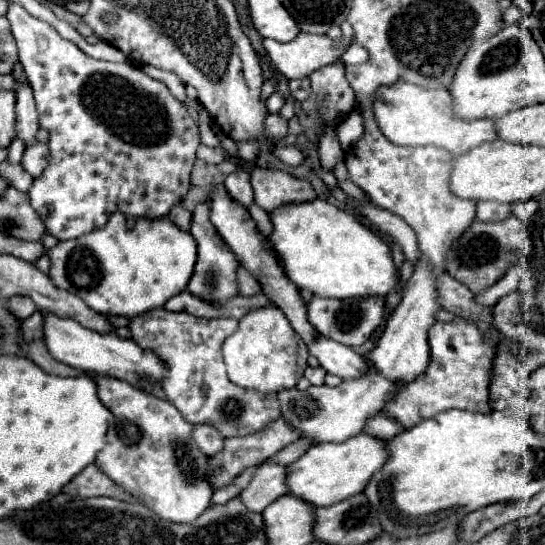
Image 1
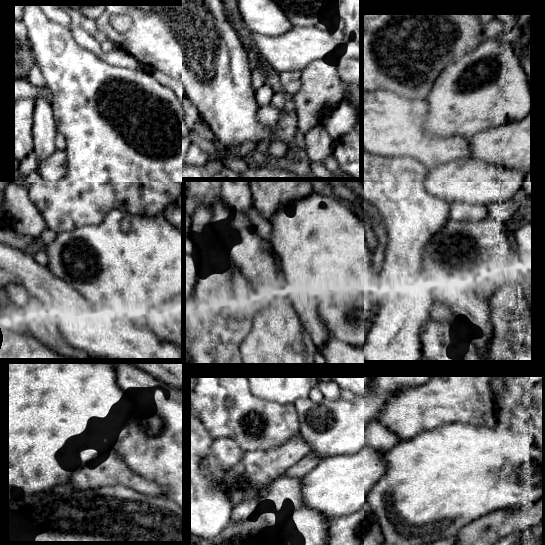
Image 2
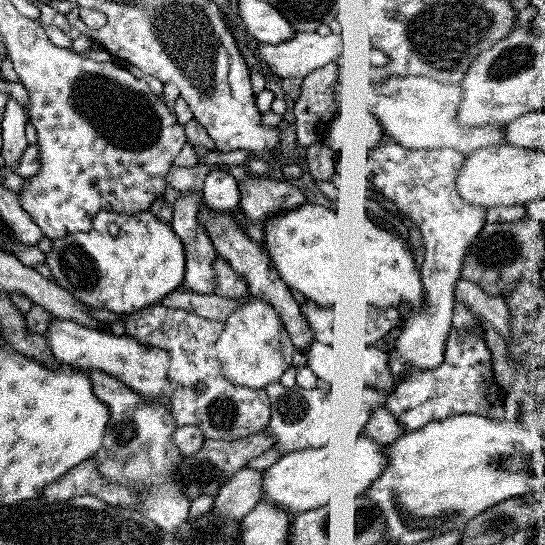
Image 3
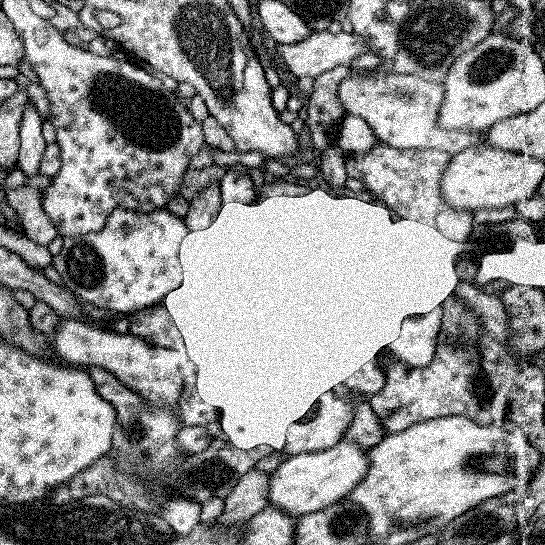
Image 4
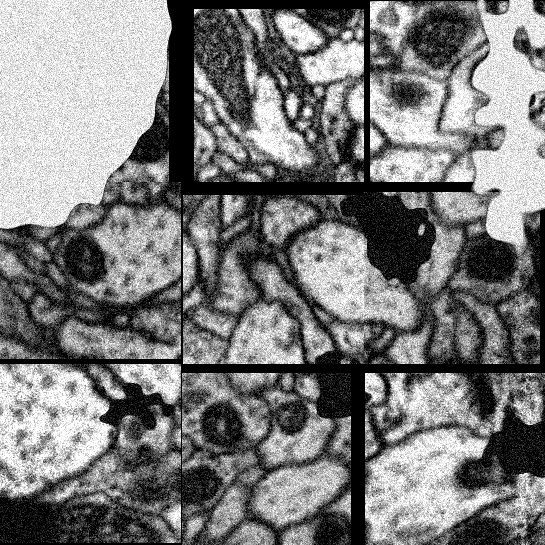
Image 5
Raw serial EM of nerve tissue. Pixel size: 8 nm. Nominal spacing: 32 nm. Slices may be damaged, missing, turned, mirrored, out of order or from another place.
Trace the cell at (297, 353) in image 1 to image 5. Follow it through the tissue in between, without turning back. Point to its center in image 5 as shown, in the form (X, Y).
(265, 350)

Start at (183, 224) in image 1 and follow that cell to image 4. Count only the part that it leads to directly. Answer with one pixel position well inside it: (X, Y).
(177, 205)

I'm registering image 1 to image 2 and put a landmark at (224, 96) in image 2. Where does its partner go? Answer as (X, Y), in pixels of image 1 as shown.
(237, 100)

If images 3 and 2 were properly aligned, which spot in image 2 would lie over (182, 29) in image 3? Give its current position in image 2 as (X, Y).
(185, 22)

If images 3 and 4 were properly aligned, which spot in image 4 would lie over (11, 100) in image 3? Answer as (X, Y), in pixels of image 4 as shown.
(26, 99)

